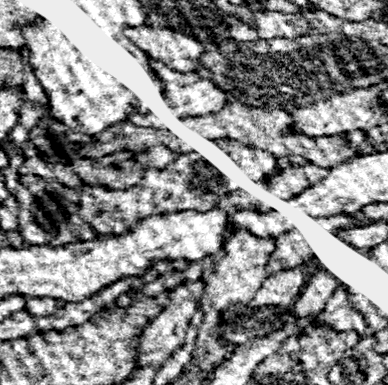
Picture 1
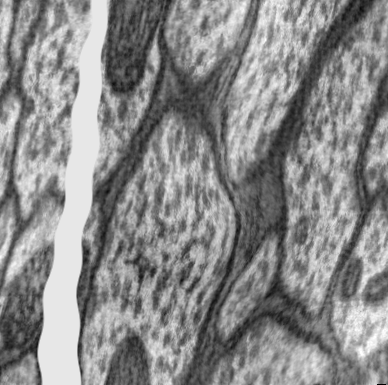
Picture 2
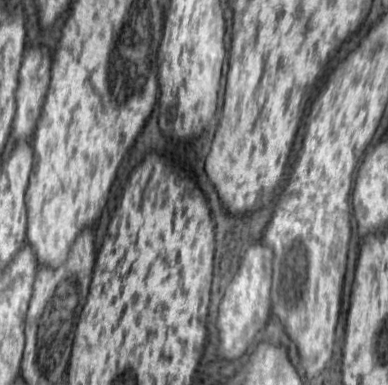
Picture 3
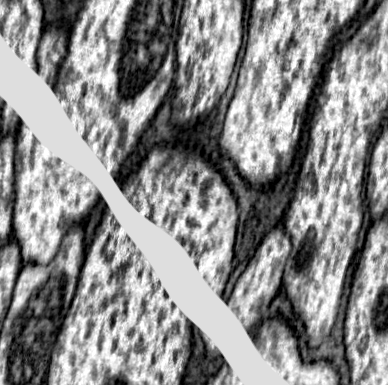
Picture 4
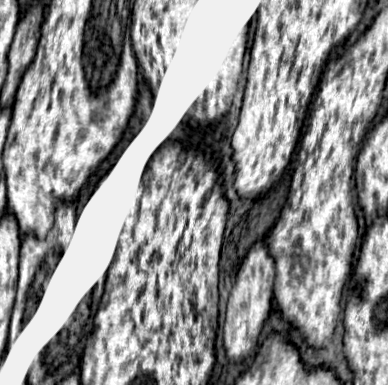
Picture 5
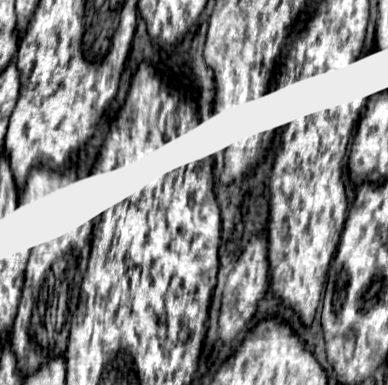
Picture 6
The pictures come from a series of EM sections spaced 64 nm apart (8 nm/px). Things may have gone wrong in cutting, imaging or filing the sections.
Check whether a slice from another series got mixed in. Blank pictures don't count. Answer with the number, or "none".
1

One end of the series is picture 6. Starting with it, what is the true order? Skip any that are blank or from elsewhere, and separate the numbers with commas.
6, 2, 5, 4, 3

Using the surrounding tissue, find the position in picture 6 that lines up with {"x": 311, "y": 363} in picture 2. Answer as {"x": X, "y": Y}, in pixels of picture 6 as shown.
{"x": 312, "y": 384}

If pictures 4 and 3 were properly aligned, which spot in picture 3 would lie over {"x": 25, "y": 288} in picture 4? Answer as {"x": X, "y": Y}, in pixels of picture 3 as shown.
{"x": 42, "y": 278}

